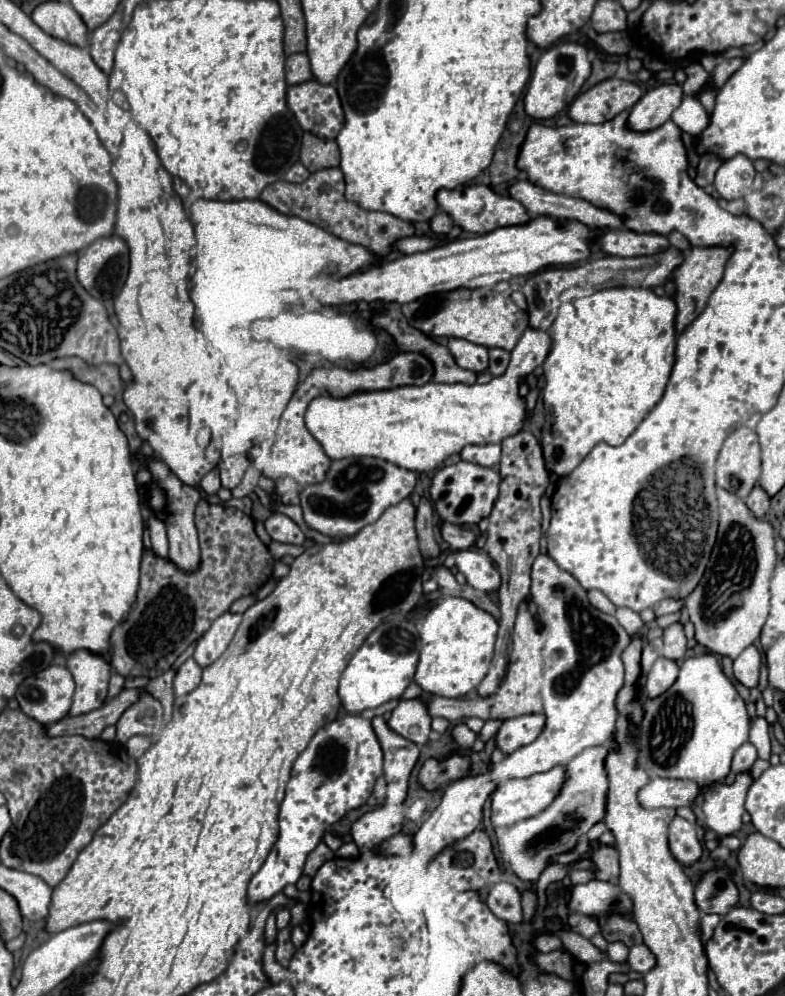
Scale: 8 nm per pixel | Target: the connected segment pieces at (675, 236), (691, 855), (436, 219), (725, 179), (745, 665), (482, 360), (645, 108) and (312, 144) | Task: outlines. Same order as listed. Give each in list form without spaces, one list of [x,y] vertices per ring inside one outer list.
[[[673,231],[671,235],[669,235],[669,243],[671,243],[671,247],[675,247],[675,249],[679,249],[681,253],[687,253],[689,251],[689,241],[681,235],[681,233],[677,233],[677,231]]]
[[[673,817],[673,821],[669,823],[669,849],[679,863],[683,865],[695,863],[703,853],[695,825],[681,817]]]
[[[437,211],[437,213],[433,215],[433,219],[429,221],[429,225],[431,225],[431,231],[433,231],[435,235],[447,235],[447,233],[451,231],[451,227],[453,227],[453,221],[451,221],[451,217],[449,217],[447,213]]]
[[[735,155],[731,159],[723,159],[721,167],[715,173],[715,189],[723,199],[739,199],[743,189],[749,189],[755,179],[753,161],[745,155]]]
[[[749,645],[733,663],[735,677],[749,689],[757,687],[759,669],[761,669],[761,655],[759,655],[759,649],[755,645]]]
[[[451,337],[449,343],[447,343],[447,347],[453,353],[453,357],[455,357],[455,361],[457,361],[457,365],[461,369],[469,369],[469,371],[481,373],[489,365],[487,347],[483,347],[483,345],[475,345],[475,343],[467,341],[467,339]]]
[[[665,83],[647,91],[631,109],[629,127],[633,131],[651,131],[671,119],[671,113],[681,105],[683,89],[679,83]]]
[[[305,133],[301,145],[301,163],[311,173],[325,167],[339,167],[339,147],[333,139],[319,139],[311,133]]]

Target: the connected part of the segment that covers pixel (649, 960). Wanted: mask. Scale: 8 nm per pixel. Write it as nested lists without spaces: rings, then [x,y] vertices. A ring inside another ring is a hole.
[[[633,945],[631,949],[629,949],[629,959],[627,959],[627,963],[629,963],[629,967],[633,969],[633,971],[639,971],[639,973],[647,973],[649,969],[653,969],[655,967],[655,955],[647,949],[647,945]]]

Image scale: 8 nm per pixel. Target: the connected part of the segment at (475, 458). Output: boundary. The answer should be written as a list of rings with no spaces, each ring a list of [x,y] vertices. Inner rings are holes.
[[[489,443],[489,445],[467,445],[461,451],[463,461],[477,463],[481,467],[493,467],[499,463],[501,457],[501,445]]]

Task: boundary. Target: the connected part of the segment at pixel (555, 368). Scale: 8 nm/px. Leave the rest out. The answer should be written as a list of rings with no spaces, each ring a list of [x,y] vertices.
[[[611,287],[559,307],[559,315],[549,327],[551,351],[543,363],[547,383],[542,388],[546,412],[541,445],[551,473],[559,477],[571,473],[601,441],[621,445],[657,405],[675,363],[675,315],[677,305],[673,299],[659,297],[643,287]]]

